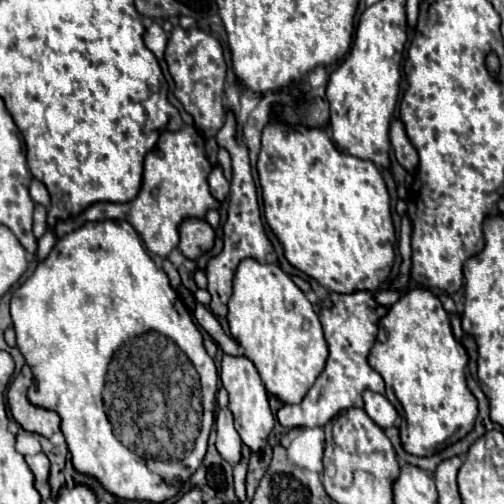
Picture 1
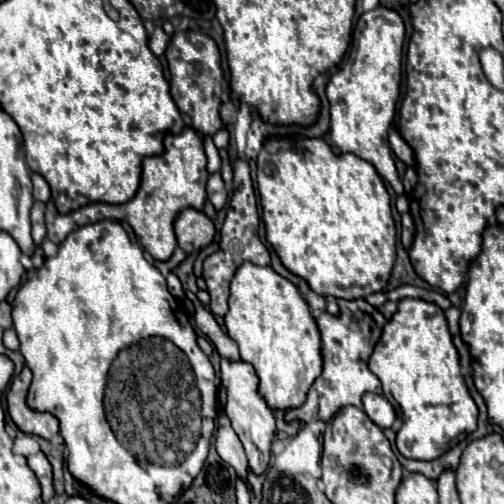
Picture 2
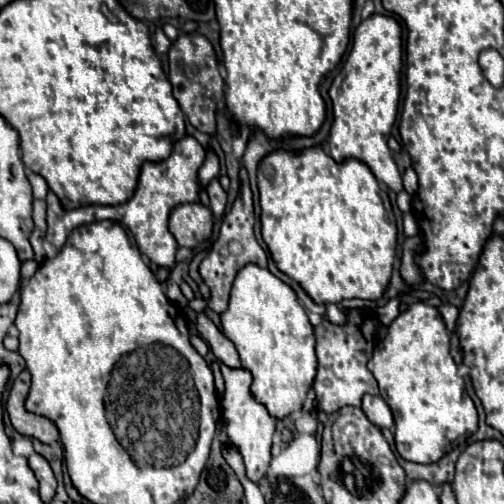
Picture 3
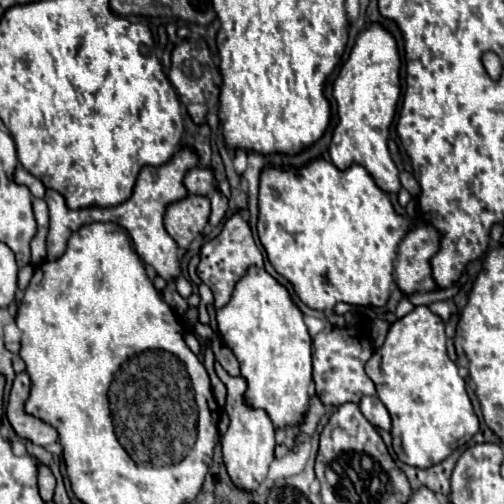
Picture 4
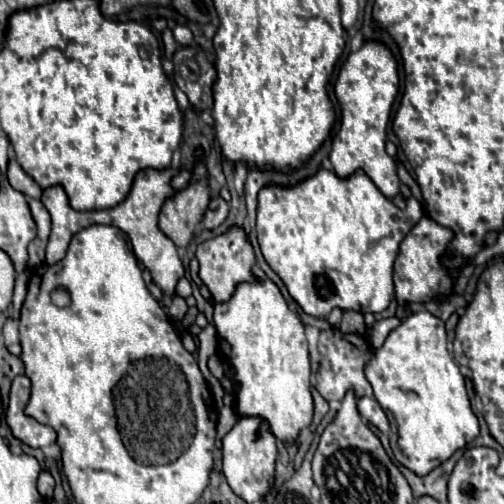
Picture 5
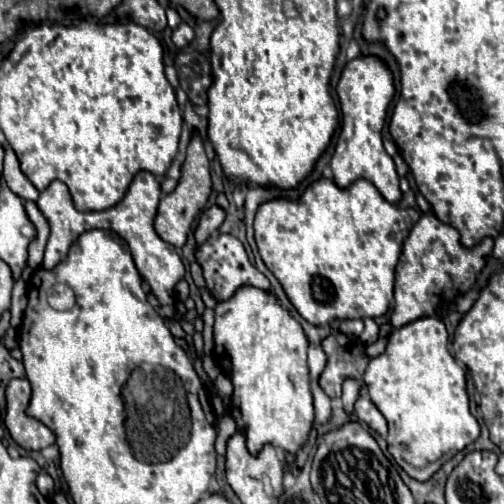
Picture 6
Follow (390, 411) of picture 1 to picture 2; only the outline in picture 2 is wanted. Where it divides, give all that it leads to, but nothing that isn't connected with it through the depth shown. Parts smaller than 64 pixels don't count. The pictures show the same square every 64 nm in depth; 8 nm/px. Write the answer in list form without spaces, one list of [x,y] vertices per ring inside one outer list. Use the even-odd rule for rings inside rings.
[[[368,392],[362,396],[362,402],[364,402],[364,412],[368,414],[368,418],[374,424],[378,424],[380,428],[390,428],[394,424],[394,420],[396,420],[394,408],[384,396]]]

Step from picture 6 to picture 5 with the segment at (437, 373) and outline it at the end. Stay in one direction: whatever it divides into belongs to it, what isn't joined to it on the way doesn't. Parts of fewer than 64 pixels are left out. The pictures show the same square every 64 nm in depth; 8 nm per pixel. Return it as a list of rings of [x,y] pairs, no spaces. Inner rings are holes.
[[[426,310],[408,316],[396,330],[390,332],[382,348],[378,348],[372,354],[366,366],[366,380],[372,384],[374,398],[378,400],[378,404],[382,406],[384,414],[390,420],[388,438],[390,438],[390,448],[394,458],[418,476],[426,476],[428,472],[438,468],[456,450],[472,442],[480,432],[478,418],[470,408],[464,376],[460,374],[458,364],[452,360],[446,348],[444,322]]]

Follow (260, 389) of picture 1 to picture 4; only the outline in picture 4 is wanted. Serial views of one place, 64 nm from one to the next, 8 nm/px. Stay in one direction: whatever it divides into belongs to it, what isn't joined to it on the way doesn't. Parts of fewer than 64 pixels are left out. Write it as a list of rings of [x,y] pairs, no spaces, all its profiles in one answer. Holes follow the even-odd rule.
[[[216,364],[214,368],[216,368],[218,378],[228,388],[226,412],[230,416],[230,428],[228,428],[228,432],[220,440],[224,466],[228,468],[228,476],[232,476],[232,484],[236,484],[236,488],[252,494],[252,492],[256,492],[256,488],[266,478],[268,466],[274,460],[274,446],[276,446],[274,426],[272,426],[272,422],[270,422],[270,418],[268,418],[268,414],[264,410],[254,410],[254,408],[246,406],[246,402],[244,402],[246,380],[244,378],[240,378],[240,376],[232,378],[220,364]]]

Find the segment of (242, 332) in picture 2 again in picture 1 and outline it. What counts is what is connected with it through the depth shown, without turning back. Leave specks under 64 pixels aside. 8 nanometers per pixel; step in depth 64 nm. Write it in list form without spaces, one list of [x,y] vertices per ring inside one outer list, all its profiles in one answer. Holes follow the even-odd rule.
[[[252,258],[242,260],[234,276],[234,292],[228,302],[226,318],[232,338],[244,348],[244,356],[254,362],[266,392],[276,396],[282,404],[298,404],[306,396],[308,388],[314,384],[316,376],[320,376],[320,372],[324,370],[328,346],[312,304],[292,282],[292,278],[286,276],[276,264],[260,264]]]

